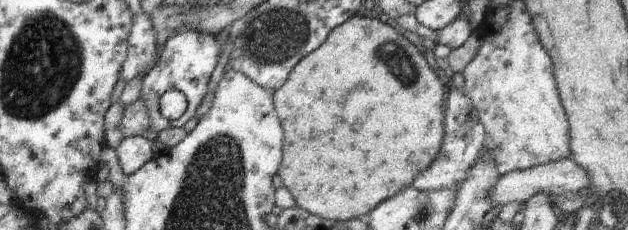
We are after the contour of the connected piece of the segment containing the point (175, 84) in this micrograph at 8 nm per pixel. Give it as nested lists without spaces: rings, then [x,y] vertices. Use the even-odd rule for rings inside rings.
[[[184,30],[180,34],[172,35],[172,38],[165,42],[156,66],[142,77],[142,90],[140,98],[148,110],[148,122],[150,130],[163,131],[173,128],[183,127],[188,120],[195,116],[197,106],[200,106],[204,95],[208,91],[208,81],[214,68],[218,66],[218,59],[223,47],[223,38],[212,36],[211,34],[200,34],[192,30]],[[169,90],[179,90],[188,100],[188,108],[180,118],[176,120],[166,120],[160,114],[159,102],[164,92]]]

